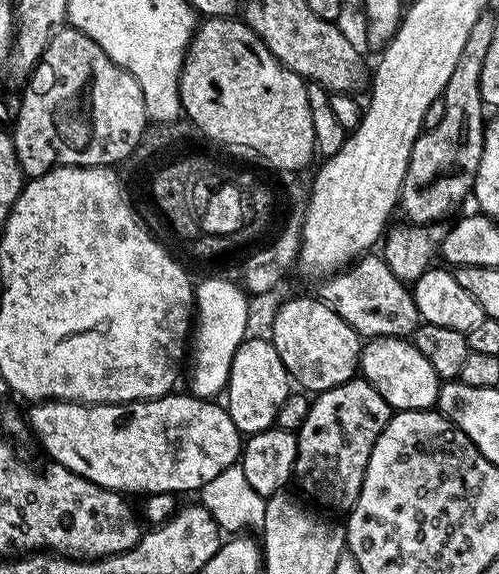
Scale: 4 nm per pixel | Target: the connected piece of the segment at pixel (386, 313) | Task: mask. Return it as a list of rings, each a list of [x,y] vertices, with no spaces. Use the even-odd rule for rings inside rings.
[[[367,253],[341,273],[335,274],[321,283],[323,284],[316,291],[319,299],[341,313],[344,321],[348,321],[348,325],[352,325],[354,332],[363,340],[410,337],[413,336],[414,331],[418,328],[420,316],[416,309],[416,301],[411,288],[407,284],[401,283],[394,276],[392,269],[388,269],[388,265],[379,254]]]

